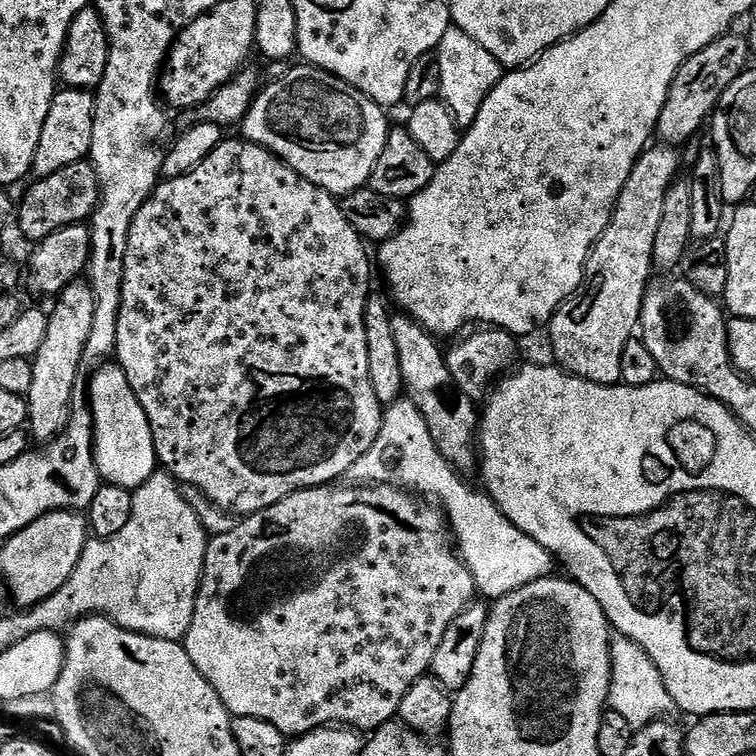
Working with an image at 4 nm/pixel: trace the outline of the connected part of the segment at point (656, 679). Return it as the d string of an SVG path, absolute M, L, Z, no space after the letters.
M617 635L612 641L612 681L608 691L608 703L611 711L622 714L622 718L630 722L633 730L642 729L655 720L671 717L671 712L674 712L672 699L658 666L654 666L642 646L621 635Z

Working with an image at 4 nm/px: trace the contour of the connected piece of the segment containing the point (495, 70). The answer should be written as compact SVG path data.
M449 26L446 34L442 34L442 42L435 50L438 58L438 67L442 73L442 86L440 87L439 99L450 110L450 114L456 119L456 127L461 130L467 130L478 118L478 110L482 110L482 102L498 86L498 82L505 74L505 67L482 46L482 42L474 42L470 34L466 34L462 29L455 26Z

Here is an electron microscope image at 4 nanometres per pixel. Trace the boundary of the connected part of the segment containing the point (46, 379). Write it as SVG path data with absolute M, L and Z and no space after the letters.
M86 282L67 284L55 297L53 308L48 312L48 329L42 342L42 350L32 360L34 382L26 397L28 402L27 431L36 442L56 439L68 425L68 414L72 411L74 386L81 379L82 350L90 342L90 329L94 322L94 294Z

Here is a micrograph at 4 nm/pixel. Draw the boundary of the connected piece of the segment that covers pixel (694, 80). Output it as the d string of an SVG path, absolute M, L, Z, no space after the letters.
M725 34L719 36L710 46L698 50L678 70L674 82L668 91L666 106L662 106L662 114L656 123L655 135L661 136L663 143L668 146L684 146L684 143L709 123L710 117L716 111L722 94L738 78L745 68L749 67L750 49L747 35L732 36Z

